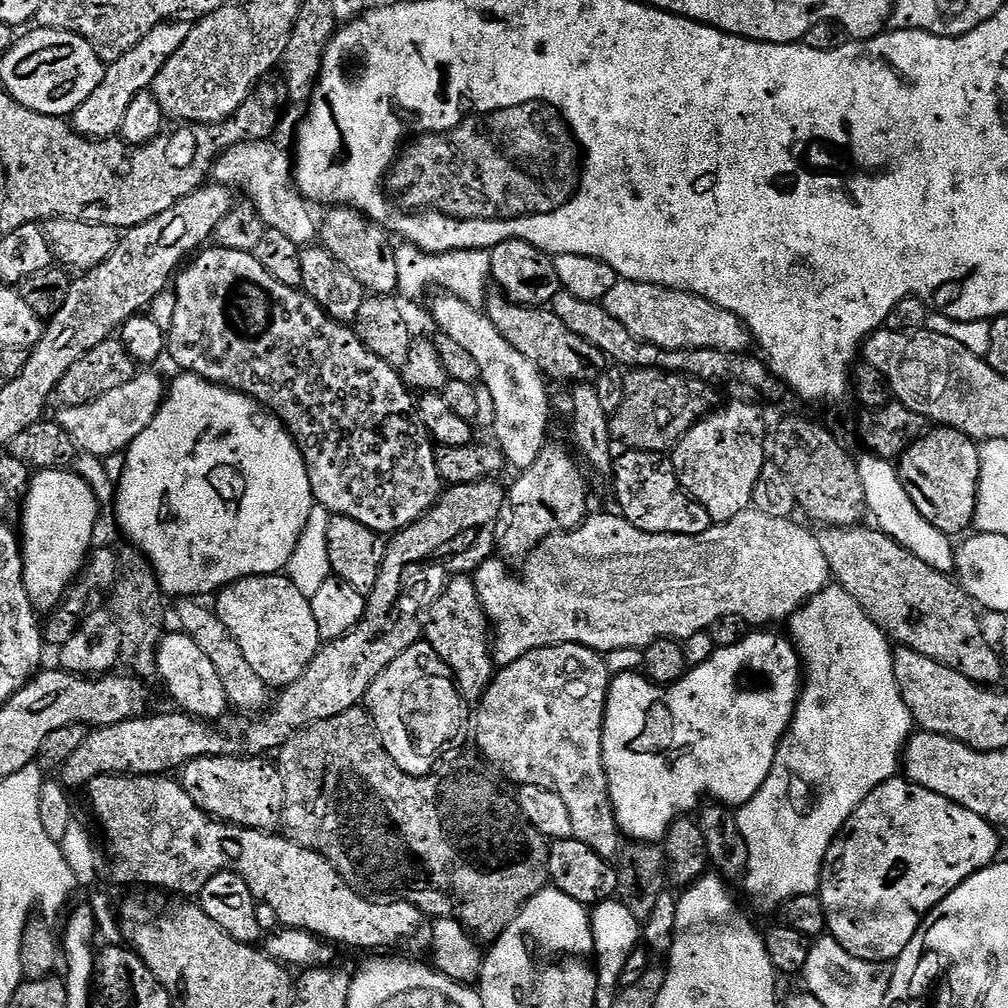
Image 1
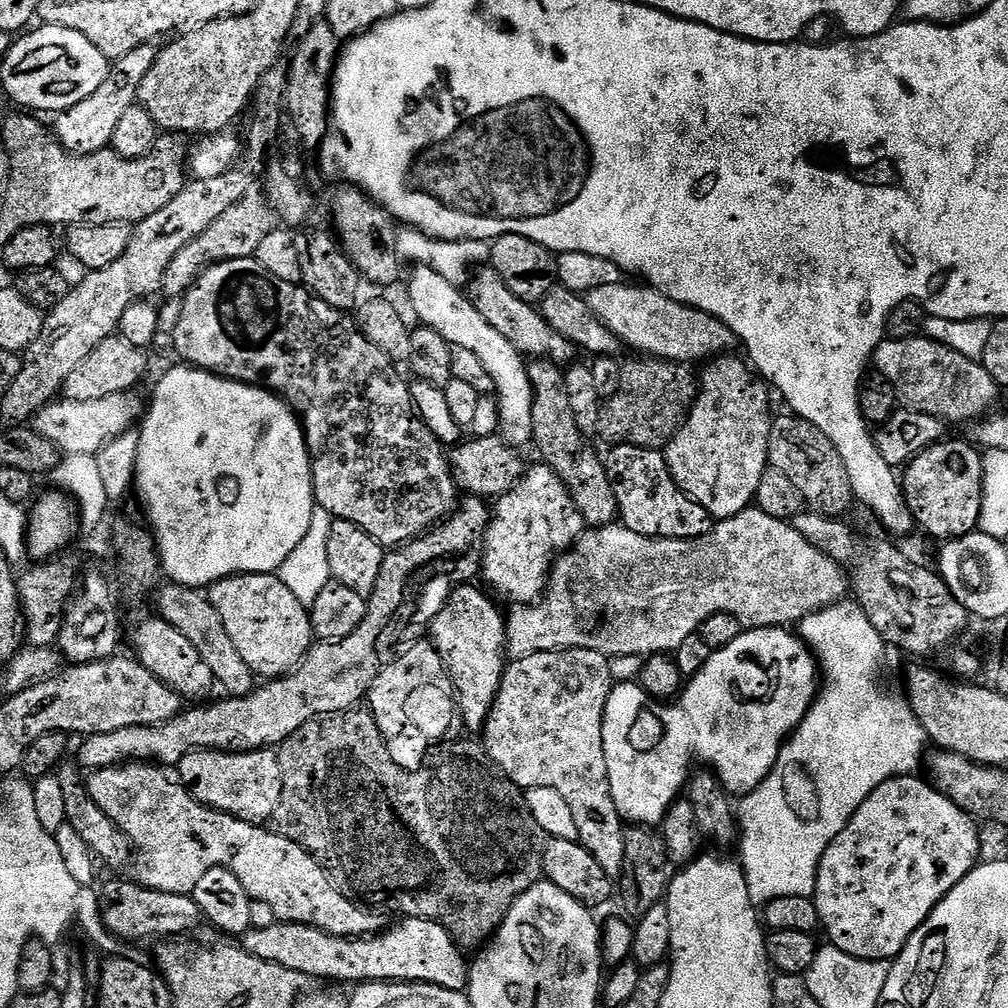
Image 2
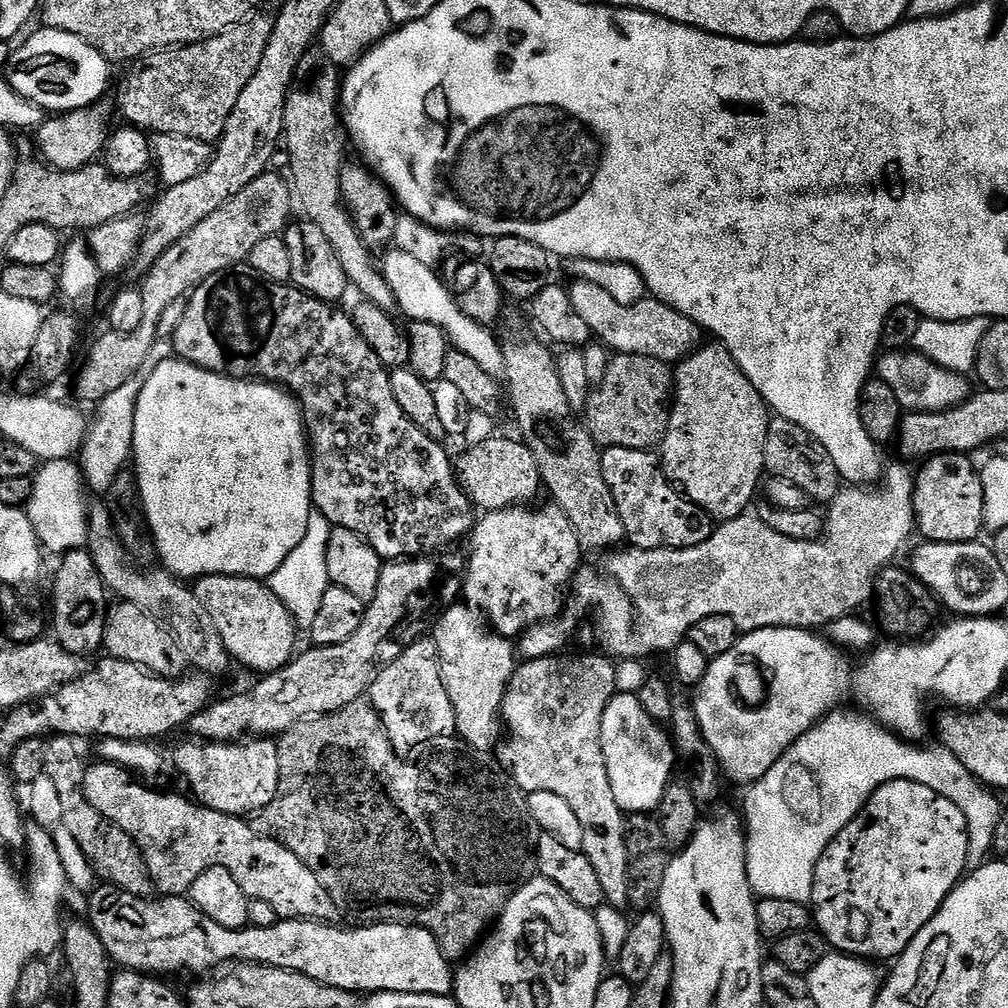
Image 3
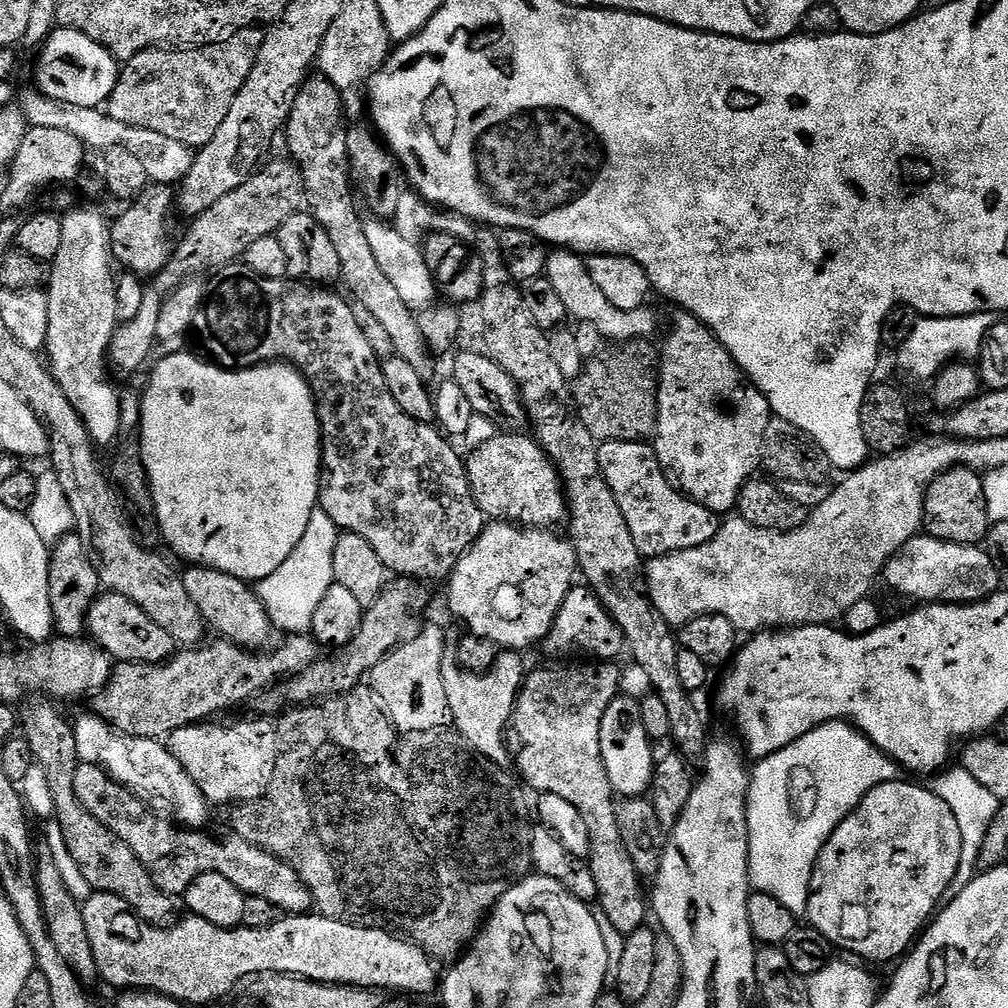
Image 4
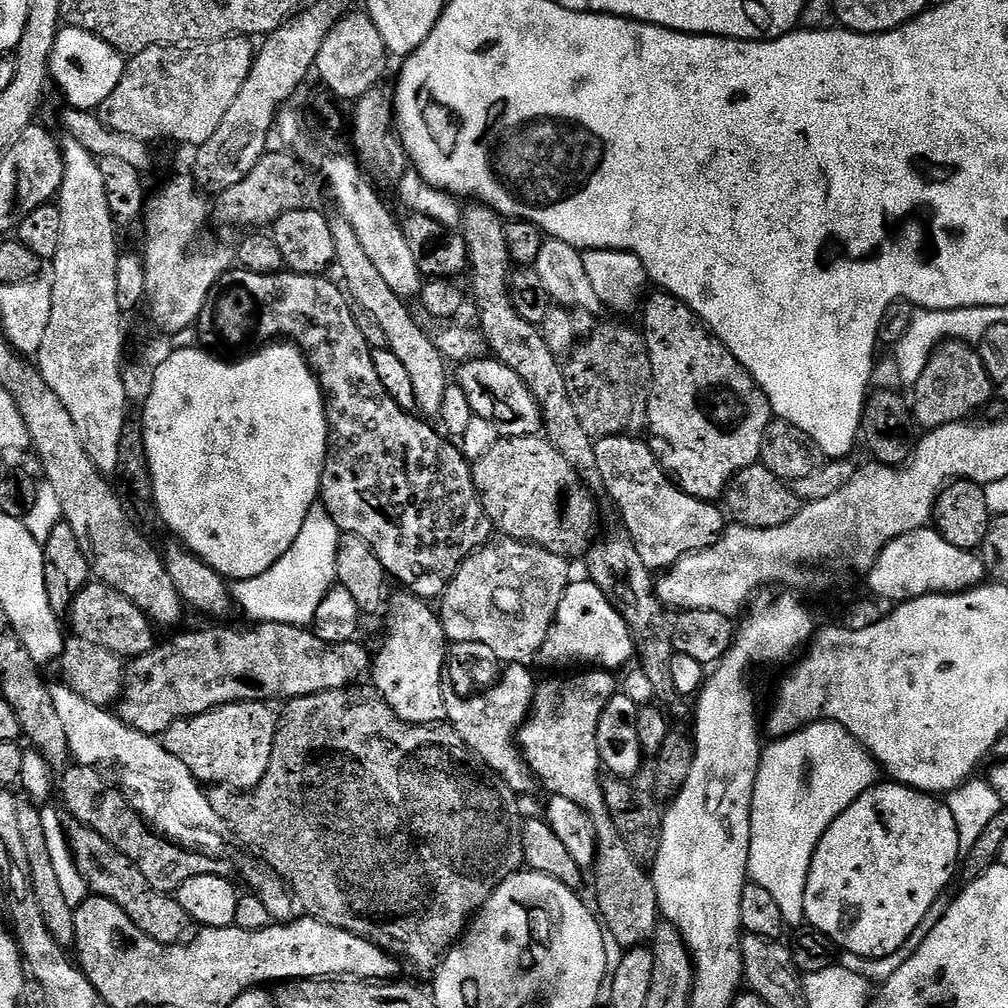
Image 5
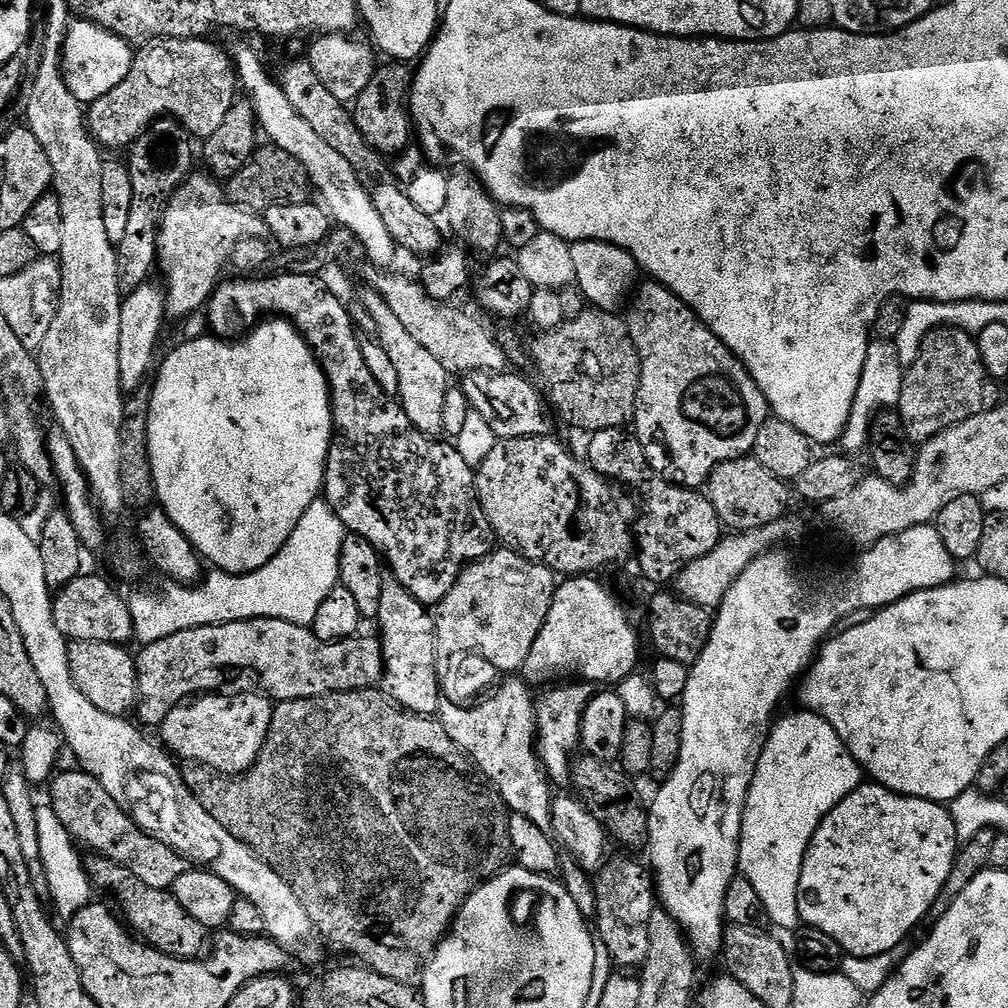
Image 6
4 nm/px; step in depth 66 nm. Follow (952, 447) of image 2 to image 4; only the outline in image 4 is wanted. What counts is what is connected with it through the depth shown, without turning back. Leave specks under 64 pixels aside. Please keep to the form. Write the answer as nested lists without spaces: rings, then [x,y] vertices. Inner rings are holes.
[[[949,468],[928,488],[924,499],[924,528],[927,535],[945,540],[947,544],[980,546],[988,539],[989,527],[981,473],[970,468]]]

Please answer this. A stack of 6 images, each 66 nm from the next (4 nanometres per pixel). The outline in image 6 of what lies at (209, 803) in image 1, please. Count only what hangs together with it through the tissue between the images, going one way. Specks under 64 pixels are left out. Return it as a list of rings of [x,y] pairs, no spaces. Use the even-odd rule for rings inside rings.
[[[259,690],[224,695],[205,694],[170,710],[158,726],[158,740],[173,757],[189,760],[189,765],[203,766],[216,774],[243,774],[256,765],[268,741],[274,704]]]

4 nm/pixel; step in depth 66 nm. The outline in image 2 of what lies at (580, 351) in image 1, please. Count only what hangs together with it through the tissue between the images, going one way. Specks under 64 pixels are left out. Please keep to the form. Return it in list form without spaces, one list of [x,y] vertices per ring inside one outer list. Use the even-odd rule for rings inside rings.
[[[490,266],[475,269],[468,281],[466,295],[474,310],[478,310],[478,314],[482,314],[482,318],[486,318],[486,322],[490,322],[490,326],[494,326],[494,330],[498,330],[498,334],[502,334],[502,338],[506,338],[506,342],[510,342],[510,346],[514,346],[521,356],[549,360],[561,366],[571,365],[577,359],[578,350],[566,338],[562,338],[562,334],[558,334],[558,330],[554,330],[546,318],[542,318],[539,307],[510,294],[506,282],[502,282],[500,275]]]

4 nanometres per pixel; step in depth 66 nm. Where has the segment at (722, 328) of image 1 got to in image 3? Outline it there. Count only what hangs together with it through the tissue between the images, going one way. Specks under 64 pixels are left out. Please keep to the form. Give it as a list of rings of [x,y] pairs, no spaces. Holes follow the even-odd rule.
[[[573,279],[568,288],[572,309],[590,326],[593,337],[613,353],[629,356],[652,356],[665,362],[679,362],[697,347],[696,339],[701,329],[678,310],[666,306],[655,298],[645,298],[633,304],[616,302],[606,290],[594,286],[594,282]]]

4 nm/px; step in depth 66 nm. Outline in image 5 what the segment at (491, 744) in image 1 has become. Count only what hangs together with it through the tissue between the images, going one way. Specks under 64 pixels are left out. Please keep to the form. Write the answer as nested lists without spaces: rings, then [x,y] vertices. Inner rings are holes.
[[[576,670],[573,676],[560,676],[564,674],[556,674],[553,680],[541,679],[536,686],[536,693],[532,699],[532,709],[528,712],[528,718],[524,721],[524,725],[520,727],[518,733],[518,747],[523,755],[524,762],[528,769],[532,771],[533,776],[536,777],[539,787],[545,788],[545,793],[561,796],[562,798],[570,798],[570,802],[578,802],[578,806],[582,806],[582,810],[586,810],[586,814],[592,819],[592,825],[596,831],[596,838],[598,841],[598,851],[596,853],[596,862],[594,865],[594,873],[596,872],[596,904],[598,909],[599,919],[602,921],[602,927],[605,932],[614,934],[614,942],[620,944],[621,949],[627,950],[630,948],[638,948],[647,945],[651,941],[653,934],[656,932],[658,923],[658,913],[660,907],[658,906],[658,898],[656,897],[656,887],[652,881],[649,869],[638,863],[634,858],[634,854],[630,854],[630,849],[627,848],[626,842],[622,838],[622,834],[618,834],[618,830],[614,830],[614,822],[610,818],[610,812],[606,806],[604,798],[604,785],[602,783],[602,765],[600,762],[600,751],[598,750],[598,722],[602,718],[602,710],[606,710],[606,706],[618,695],[618,680],[612,676],[613,673],[608,670]]]

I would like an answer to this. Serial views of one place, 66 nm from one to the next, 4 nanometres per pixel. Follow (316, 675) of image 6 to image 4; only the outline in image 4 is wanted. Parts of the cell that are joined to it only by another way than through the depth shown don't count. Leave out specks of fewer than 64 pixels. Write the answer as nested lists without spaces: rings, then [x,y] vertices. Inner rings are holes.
[[[288,634],[283,639],[280,645],[277,643],[271,650],[249,650],[239,648],[230,640],[216,638],[213,644],[208,642],[203,646],[192,646],[187,650],[177,651],[162,664],[117,663],[112,678],[108,681],[108,687],[102,692],[97,692],[94,697],[95,715],[107,720],[117,732],[154,740],[166,738],[171,732],[187,724],[211,721],[219,717],[216,715],[226,711],[227,708],[236,708],[247,700],[255,701],[281,680],[286,680],[289,676],[297,676],[317,660],[318,645],[311,635]]]

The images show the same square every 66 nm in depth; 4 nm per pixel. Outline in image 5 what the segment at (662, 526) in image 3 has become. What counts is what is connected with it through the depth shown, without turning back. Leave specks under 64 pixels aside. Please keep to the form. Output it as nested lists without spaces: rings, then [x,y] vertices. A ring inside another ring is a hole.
[[[632,434],[601,436],[595,441],[594,458],[603,491],[608,491],[609,498],[616,503],[616,508],[624,519],[623,531],[627,539],[631,540],[634,550],[638,550],[638,558],[646,562],[648,569],[653,574],[660,574],[673,568],[686,554],[714,546],[714,542],[718,542],[718,538],[724,533],[726,516],[713,501],[699,500],[677,488],[661,468],[651,443],[647,439],[640,439],[644,438],[637,438]]]

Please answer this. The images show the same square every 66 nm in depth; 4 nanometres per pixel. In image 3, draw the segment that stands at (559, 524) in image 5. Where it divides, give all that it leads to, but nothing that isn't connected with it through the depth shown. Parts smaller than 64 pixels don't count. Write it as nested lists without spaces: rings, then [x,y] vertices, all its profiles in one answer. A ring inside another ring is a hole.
[[[503,434],[491,436],[486,442],[468,444],[465,452],[455,457],[454,471],[462,490],[477,509],[497,512],[532,502],[542,492],[540,467],[528,445],[519,439],[507,440]]]

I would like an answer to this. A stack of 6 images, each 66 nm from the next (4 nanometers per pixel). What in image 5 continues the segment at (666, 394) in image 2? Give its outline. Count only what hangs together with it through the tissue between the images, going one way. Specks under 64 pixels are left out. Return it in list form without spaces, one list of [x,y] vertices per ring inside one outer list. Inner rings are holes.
[[[597,323],[593,332],[572,349],[562,369],[574,414],[578,414],[578,422],[582,422],[582,430],[588,436],[622,436],[645,431],[652,367],[643,335],[637,329],[635,332],[616,324]]]

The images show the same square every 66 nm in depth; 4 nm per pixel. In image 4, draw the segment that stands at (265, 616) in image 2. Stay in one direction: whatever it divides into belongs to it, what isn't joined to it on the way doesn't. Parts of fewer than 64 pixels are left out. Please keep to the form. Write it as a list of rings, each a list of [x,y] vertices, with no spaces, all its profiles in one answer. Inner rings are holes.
[[[188,566],[185,569],[182,575],[186,594],[190,594],[194,606],[202,610],[204,623],[211,631],[213,628],[223,639],[232,641],[239,648],[249,650],[264,650],[273,643],[273,620],[268,617],[266,606],[260,601],[257,589],[251,583],[213,568]]]

